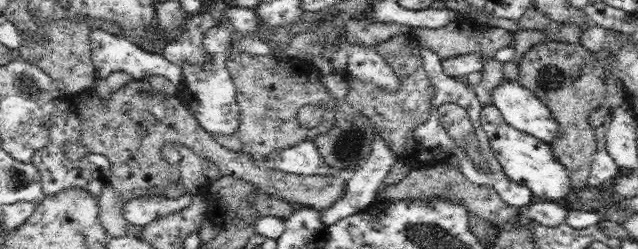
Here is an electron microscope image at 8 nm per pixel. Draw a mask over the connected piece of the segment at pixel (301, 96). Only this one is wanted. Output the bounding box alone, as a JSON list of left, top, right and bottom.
[226,49,336,164]

